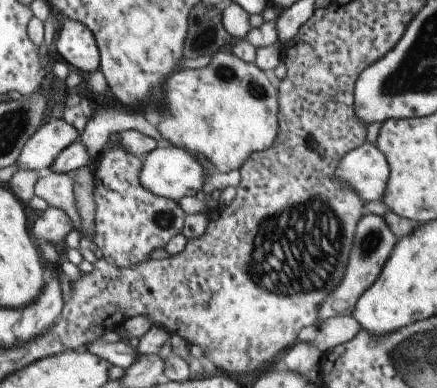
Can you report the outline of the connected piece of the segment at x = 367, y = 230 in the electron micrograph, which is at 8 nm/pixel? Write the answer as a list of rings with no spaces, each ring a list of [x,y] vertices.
[[[372,213],[360,217],[355,230],[352,252],[350,252],[348,266],[346,266],[346,274],[340,280],[338,288],[332,294],[328,294],[328,298],[320,304],[320,310],[318,310],[319,321],[332,318],[333,316],[351,314],[360,295],[376,280],[378,274],[380,274],[384,262],[386,262],[388,254],[394,248],[394,242],[397,240],[395,236],[392,236],[392,233],[388,230],[384,222],[382,222],[382,218]]]

